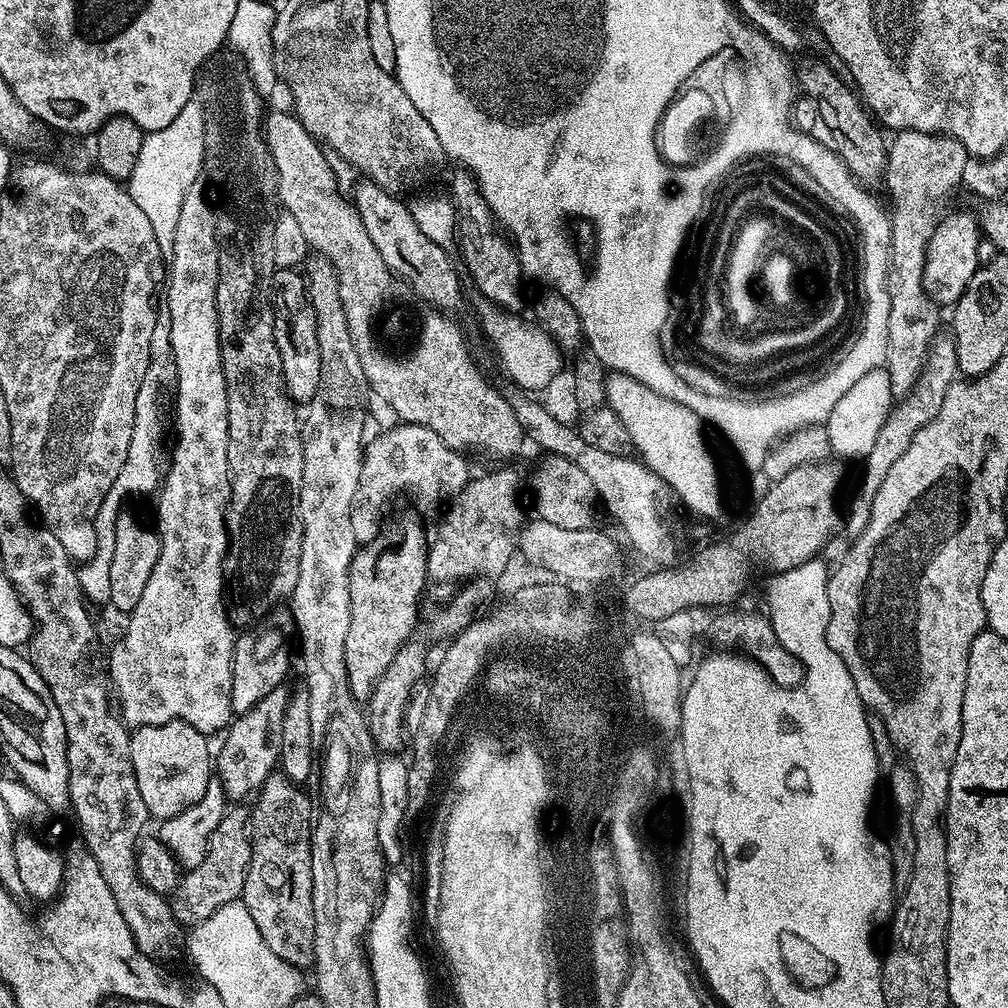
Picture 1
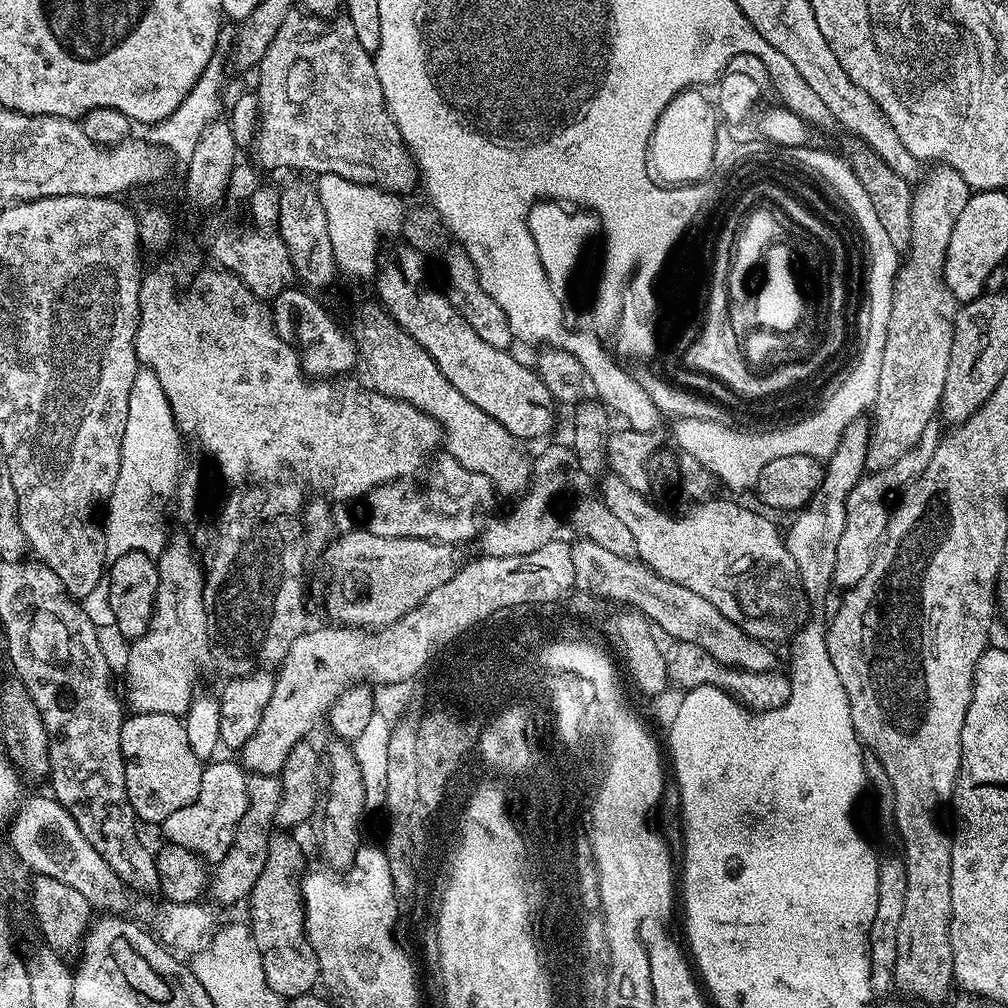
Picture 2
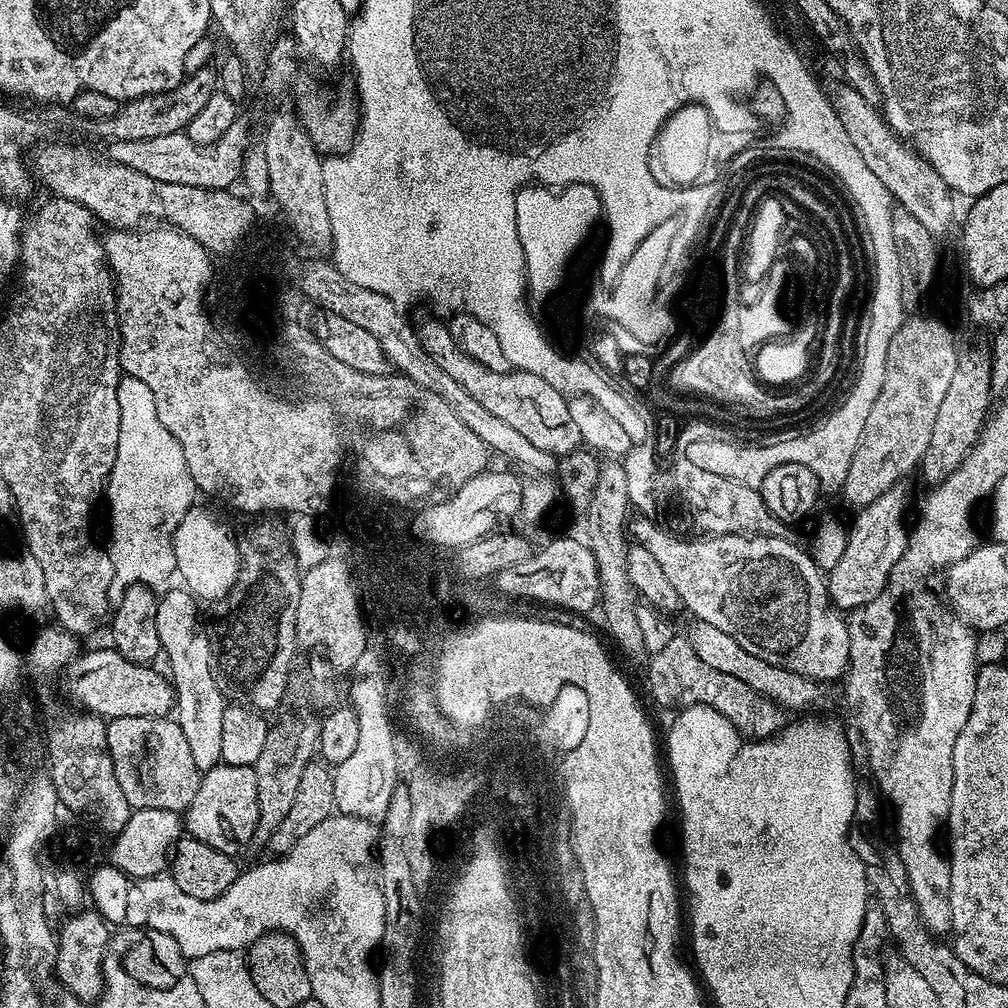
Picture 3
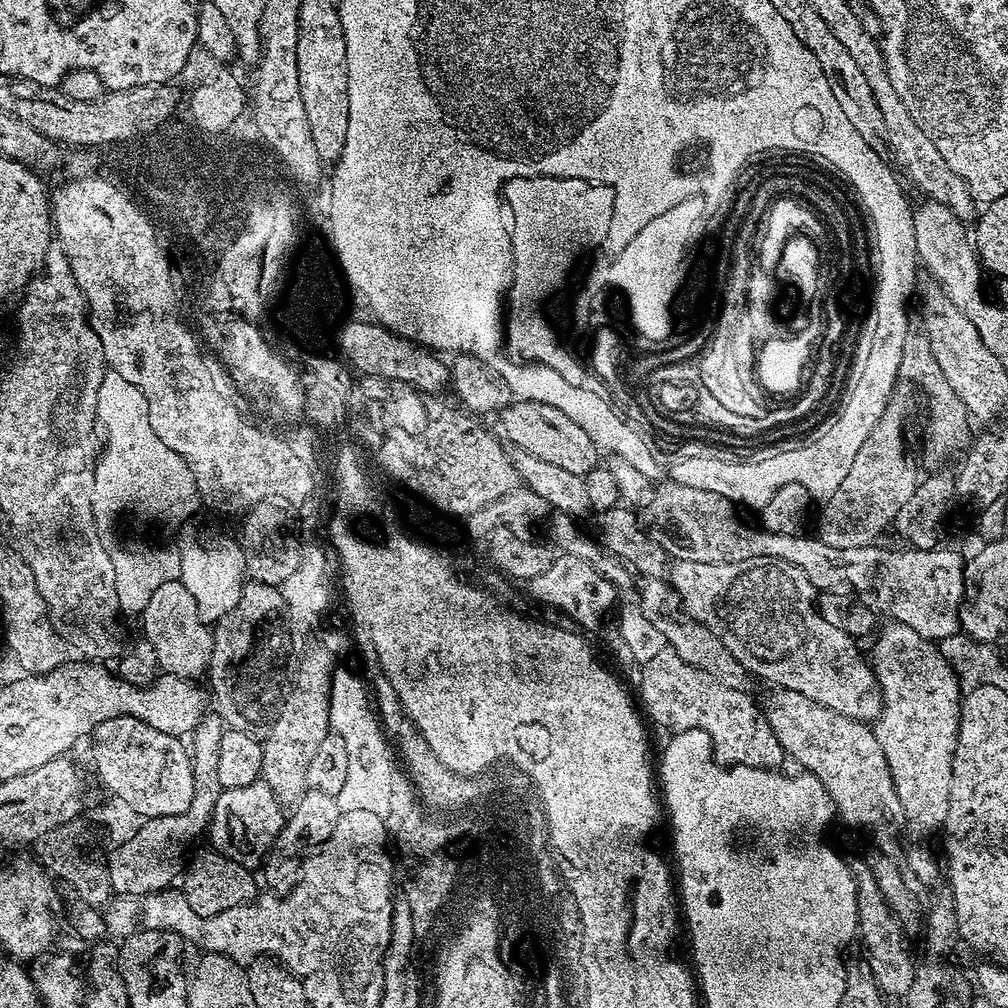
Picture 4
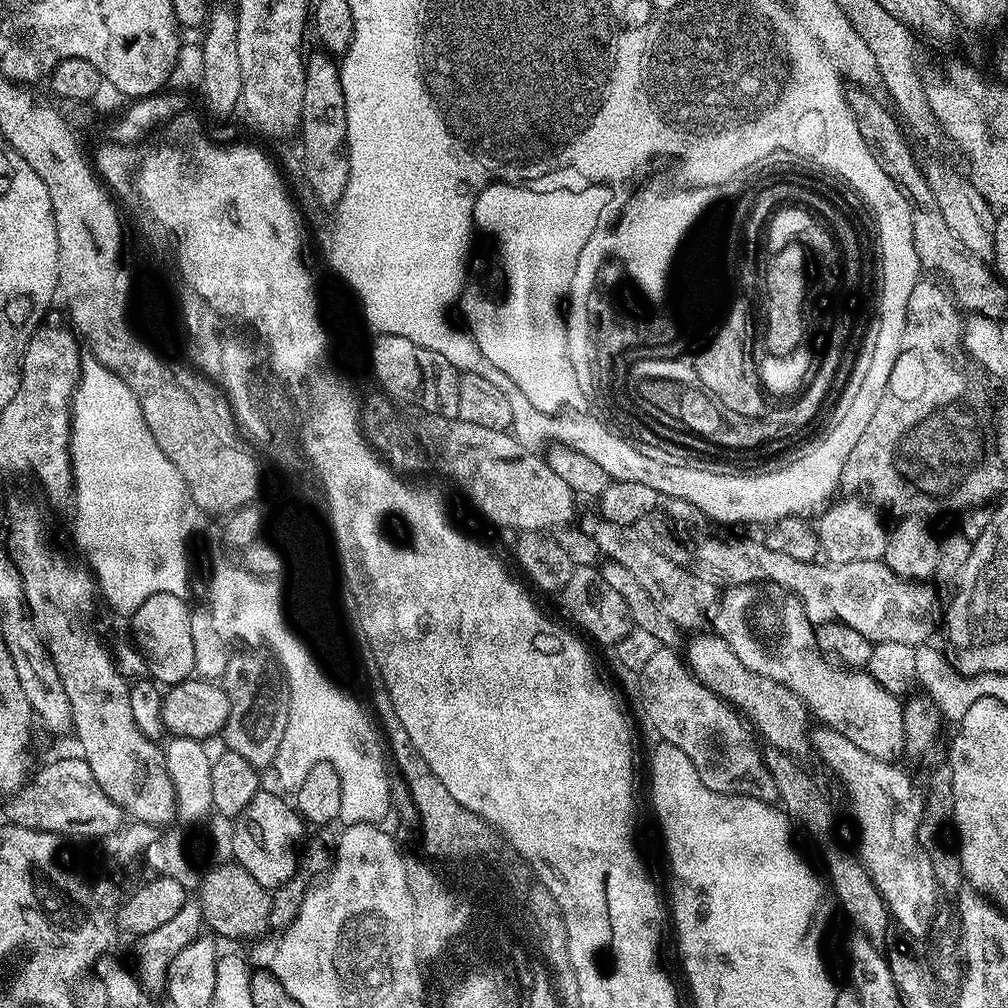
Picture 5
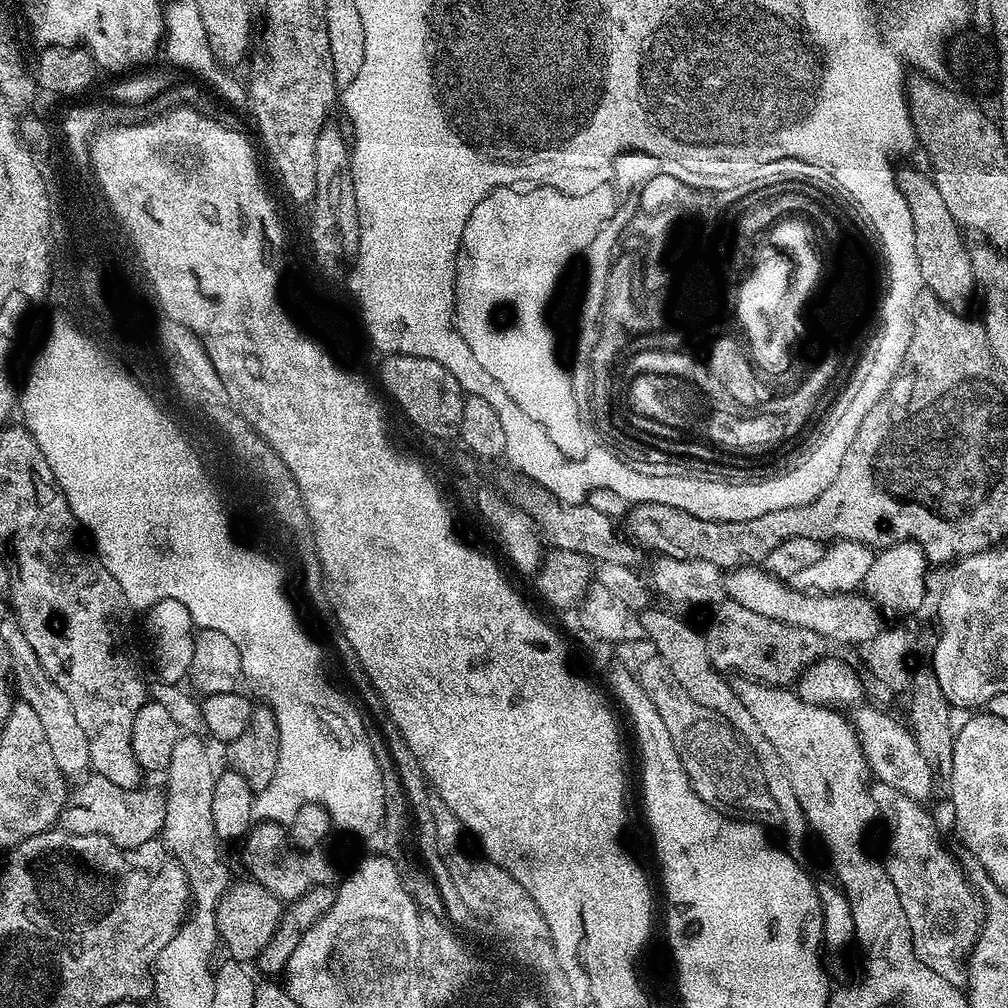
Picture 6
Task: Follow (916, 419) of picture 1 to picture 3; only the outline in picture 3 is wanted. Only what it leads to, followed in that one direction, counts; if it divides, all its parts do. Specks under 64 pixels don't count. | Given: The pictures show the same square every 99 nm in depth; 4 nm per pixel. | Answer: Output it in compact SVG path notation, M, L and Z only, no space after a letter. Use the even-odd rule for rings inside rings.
M907 483L895 484L886 494L855 513L847 529L848 541L838 564L826 576L828 599L840 610L860 608L878 595L888 580L890 570L908 545L909 529L904 528L904 507L908 504Z

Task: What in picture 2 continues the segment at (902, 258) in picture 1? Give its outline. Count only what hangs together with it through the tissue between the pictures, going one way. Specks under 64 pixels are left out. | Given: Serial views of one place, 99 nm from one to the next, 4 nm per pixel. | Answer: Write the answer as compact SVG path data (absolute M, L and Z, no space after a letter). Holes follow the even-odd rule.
M947 166L929 168L932 169L925 174L924 181L912 188L906 259L897 269L894 278L890 326L886 326L886 350L882 350L882 374L878 374L878 390L870 412L871 432L865 460L868 472L888 468L902 454L906 454L906 450L910 450L920 441L922 430L937 415L942 390L946 386L946 370L950 366L950 346L954 342L958 300L952 297L955 296L953 289L944 281L944 259L946 246L950 242L950 230L954 230L958 214L962 214L966 207L970 189L958 170Z

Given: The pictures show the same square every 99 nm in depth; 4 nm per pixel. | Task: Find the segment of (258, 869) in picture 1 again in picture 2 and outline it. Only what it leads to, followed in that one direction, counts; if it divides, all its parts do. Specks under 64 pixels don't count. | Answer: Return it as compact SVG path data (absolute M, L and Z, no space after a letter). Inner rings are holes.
M273 835L268 841L262 872L258 874L252 895L246 901L246 907L252 911L250 927L254 942L262 954L266 982L270 982L270 986L282 998L309 995L322 973L320 958L312 949L308 932L304 929L304 901L298 887L305 867L303 864L300 848L290 837Z

